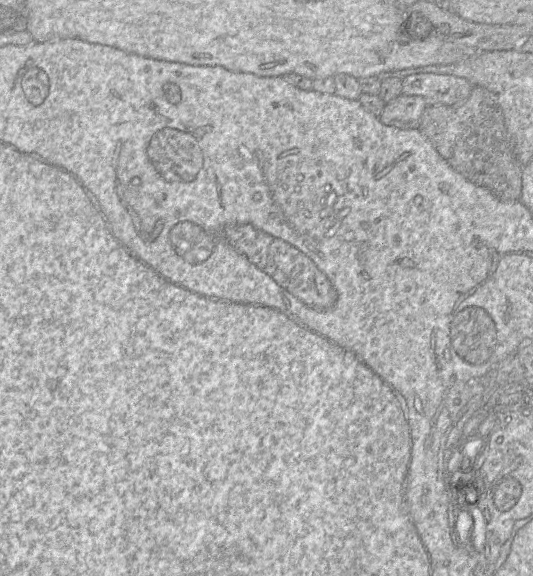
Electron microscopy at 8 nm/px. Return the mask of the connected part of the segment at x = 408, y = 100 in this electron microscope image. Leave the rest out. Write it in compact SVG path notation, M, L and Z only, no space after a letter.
M401 94L396 99L386 103L378 119L385 125L400 129L418 128L421 116L427 107L422 96Z

